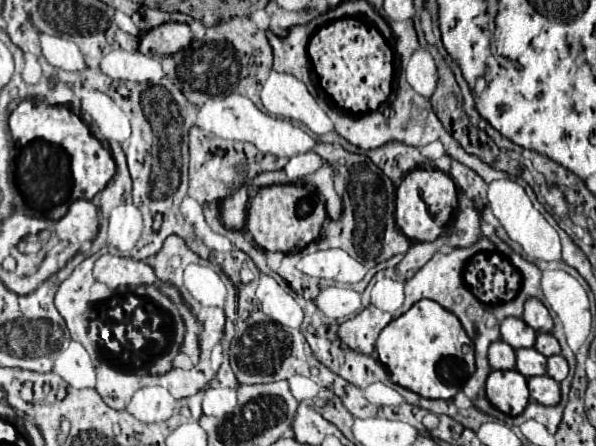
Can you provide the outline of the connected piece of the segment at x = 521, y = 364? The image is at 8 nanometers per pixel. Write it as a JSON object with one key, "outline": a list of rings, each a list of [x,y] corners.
{"outline":[[[520,348],[516,350],[516,370],[526,378],[546,374],[546,356],[536,348]]]}

